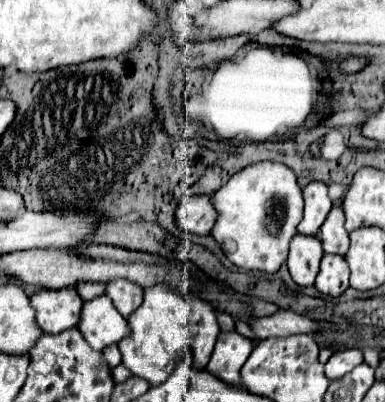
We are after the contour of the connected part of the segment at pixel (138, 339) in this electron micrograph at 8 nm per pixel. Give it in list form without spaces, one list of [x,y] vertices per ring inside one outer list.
[[[156,283],[144,289],[144,301],[128,317],[128,327],[130,335],[118,343],[122,363],[132,371],[132,375],[148,379],[152,385],[160,385],[172,373],[174,363],[186,351],[192,353],[196,367],[204,369],[220,333],[216,311],[210,303],[198,297],[186,297],[184,293],[178,293],[164,283]]]

